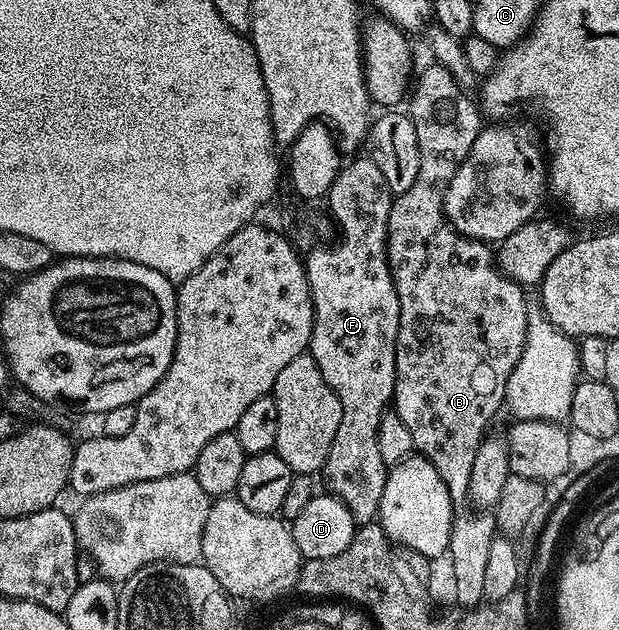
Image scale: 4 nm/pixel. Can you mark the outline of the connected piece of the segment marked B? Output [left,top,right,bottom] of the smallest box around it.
[386,63,528,611]

